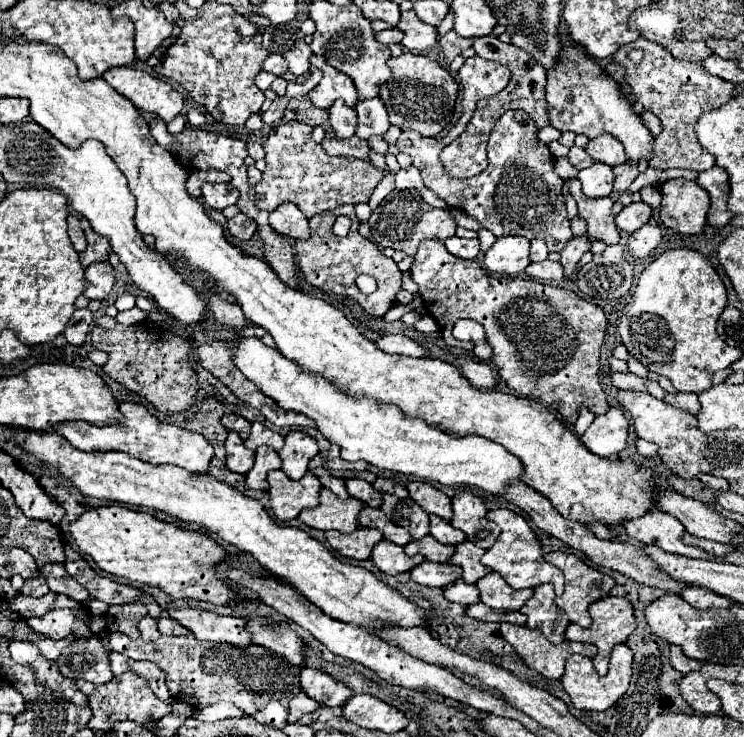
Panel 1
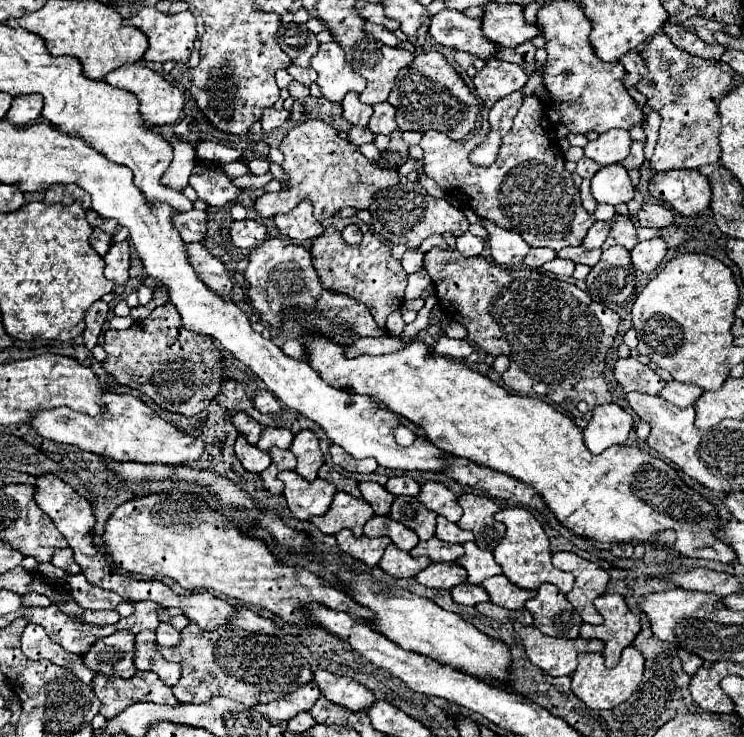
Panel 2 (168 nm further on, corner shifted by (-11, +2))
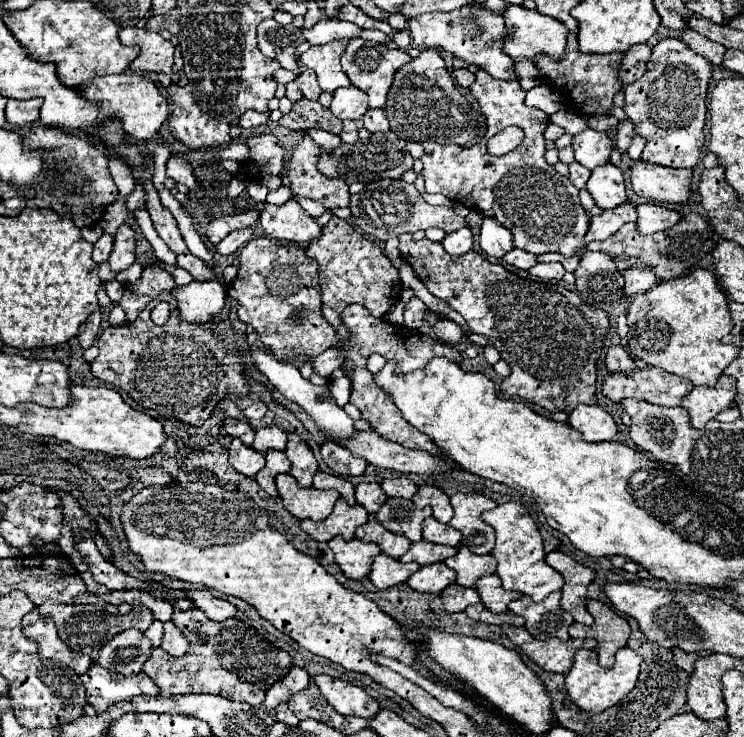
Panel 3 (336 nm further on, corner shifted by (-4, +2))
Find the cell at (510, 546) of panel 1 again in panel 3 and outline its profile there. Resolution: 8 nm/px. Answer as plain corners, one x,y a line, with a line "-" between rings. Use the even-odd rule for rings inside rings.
518,502
500,504
494,510
484,512
482,520
496,530
496,546
494,546
492,554
498,560
496,574
502,580
502,588
516,590
520,594
530,596
534,602
540,602
550,592
560,590
564,586
564,578
552,566
546,564
542,536
522,504
518,504

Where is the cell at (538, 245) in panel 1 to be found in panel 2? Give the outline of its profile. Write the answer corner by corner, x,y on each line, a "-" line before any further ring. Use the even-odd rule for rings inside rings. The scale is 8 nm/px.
531,248
524,258
524,263
531,268
541,268
545,262
553,260
555,256
557,256
557,252
551,250
551,248

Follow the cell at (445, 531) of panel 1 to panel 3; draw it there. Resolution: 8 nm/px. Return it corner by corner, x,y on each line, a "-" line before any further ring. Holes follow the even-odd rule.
426,518
422,524
422,538
432,544
448,544
448,546
460,546
460,532
456,532
452,526
442,524
434,518

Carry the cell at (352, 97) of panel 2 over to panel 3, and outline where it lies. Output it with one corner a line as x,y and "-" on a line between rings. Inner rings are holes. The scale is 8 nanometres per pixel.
356,86
338,88
334,92
330,110
340,120
360,120
366,114
366,110
368,110
368,98

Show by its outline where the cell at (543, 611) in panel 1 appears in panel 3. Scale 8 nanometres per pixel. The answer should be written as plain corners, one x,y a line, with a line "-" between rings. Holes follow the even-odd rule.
552,592
542,602
534,602
528,596
520,596
508,606
508,610
522,616
526,620
524,628
538,640
570,640
568,628
574,618
560,608
560,592

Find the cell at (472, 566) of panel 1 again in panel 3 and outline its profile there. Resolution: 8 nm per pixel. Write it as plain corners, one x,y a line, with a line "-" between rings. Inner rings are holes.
460,548
456,556
444,562
448,568
456,572
456,582
460,586
474,586
474,582
484,574
496,572
496,558
492,554
472,554
468,548

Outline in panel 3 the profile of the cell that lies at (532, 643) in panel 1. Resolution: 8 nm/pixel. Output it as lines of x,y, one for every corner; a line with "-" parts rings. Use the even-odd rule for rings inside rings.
502,626
502,632
542,670
548,672
568,672
574,664
576,650
582,648
596,648
596,640
580,640
570,638
568,642
562,642
558,638
548,640
536,640
532,638
526,628
514,628
514,626

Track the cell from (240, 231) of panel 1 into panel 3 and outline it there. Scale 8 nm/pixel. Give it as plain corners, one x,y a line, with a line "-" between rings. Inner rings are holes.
242,228
242,230
236,230
232,234
228,234
218,246
216,246
216,252
220,254
234,254
238,248
242,248
246,242
252,240
252,228

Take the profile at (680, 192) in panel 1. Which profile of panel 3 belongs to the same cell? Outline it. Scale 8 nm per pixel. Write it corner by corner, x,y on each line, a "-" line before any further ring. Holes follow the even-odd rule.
638,160
630,166
632,190
650,202
686,202
690,196
692,170
676,170

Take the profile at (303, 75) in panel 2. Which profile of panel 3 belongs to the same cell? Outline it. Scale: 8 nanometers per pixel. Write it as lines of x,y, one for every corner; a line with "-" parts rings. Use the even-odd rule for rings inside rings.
308,68
302,70
302,74
296,78
296,84
302,90
304,98
308,98
308,100
318,100
318,96
322,94
322,90
320,90
320,86
316,82
316,74
312,70
308,70

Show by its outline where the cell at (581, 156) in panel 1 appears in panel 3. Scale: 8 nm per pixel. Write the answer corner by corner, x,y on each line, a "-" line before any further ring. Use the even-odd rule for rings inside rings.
572,162
572,164
570,164
570,180
572,180
572,184
574,184
578,190
586,188
588,178
590,178
590,170
588,170
588,168
584,168
584,166
578,164
578,162

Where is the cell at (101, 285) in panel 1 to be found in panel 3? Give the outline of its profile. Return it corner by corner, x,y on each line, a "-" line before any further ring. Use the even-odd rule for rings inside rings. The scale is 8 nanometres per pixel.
122,224
114,236
114,250
108,258
110,262
110,268
114,272
120,272
120,270
126,270
130,264
134,264
136,256
134,256
134,250
136,250
136,232
130,224

